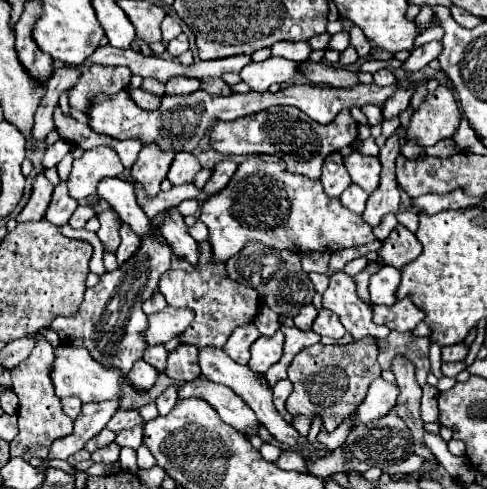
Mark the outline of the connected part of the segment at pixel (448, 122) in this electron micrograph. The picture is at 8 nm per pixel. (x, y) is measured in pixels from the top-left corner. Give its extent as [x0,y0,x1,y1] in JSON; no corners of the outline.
[408,86,460,146]

